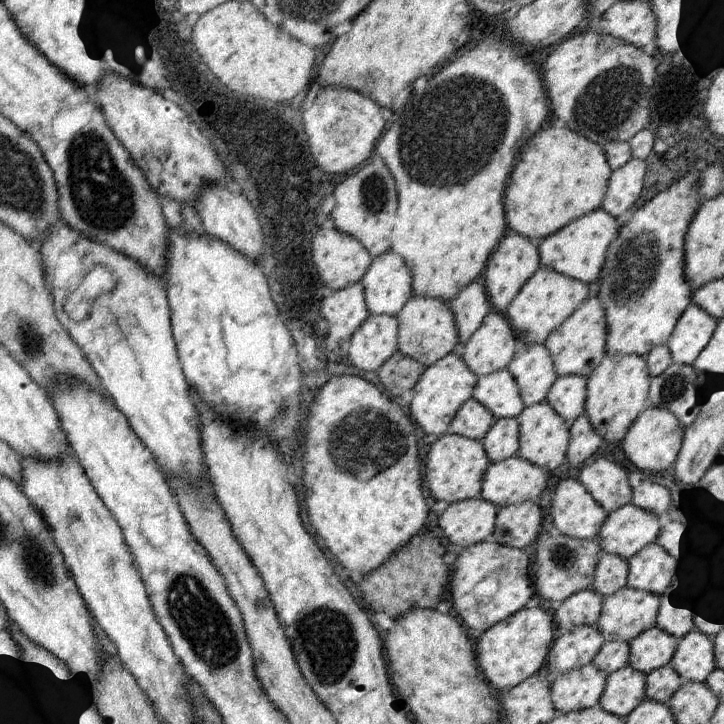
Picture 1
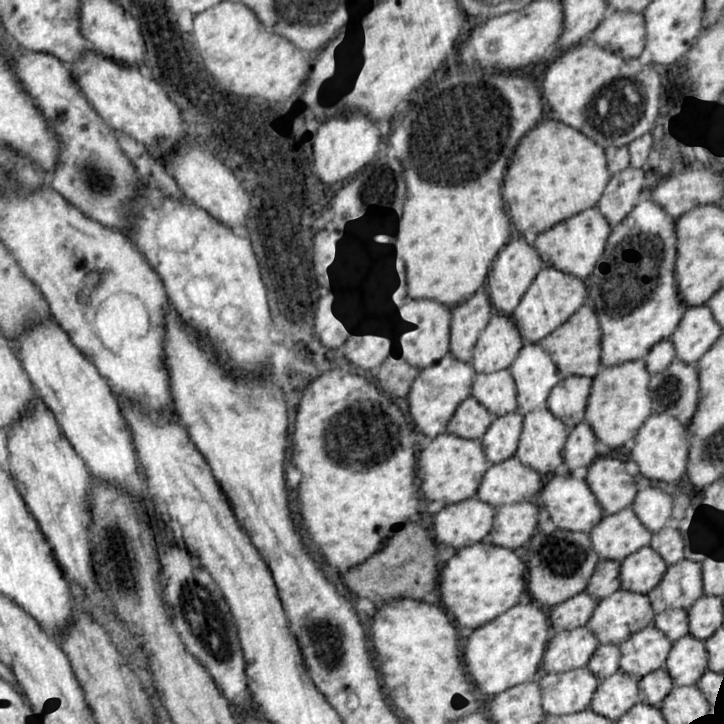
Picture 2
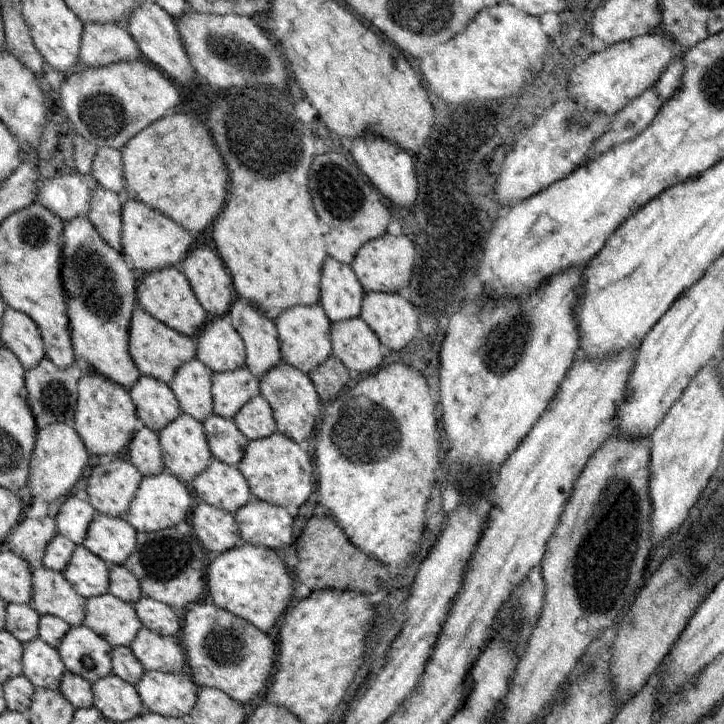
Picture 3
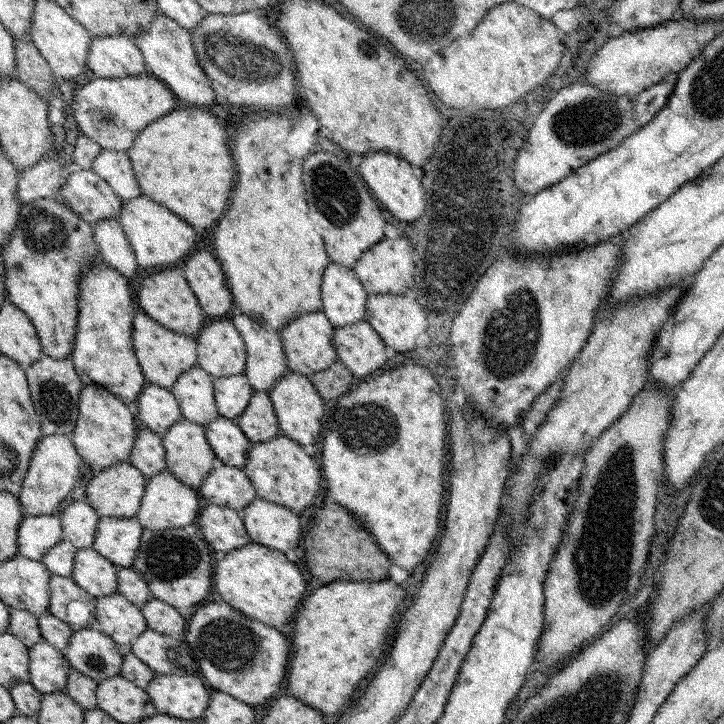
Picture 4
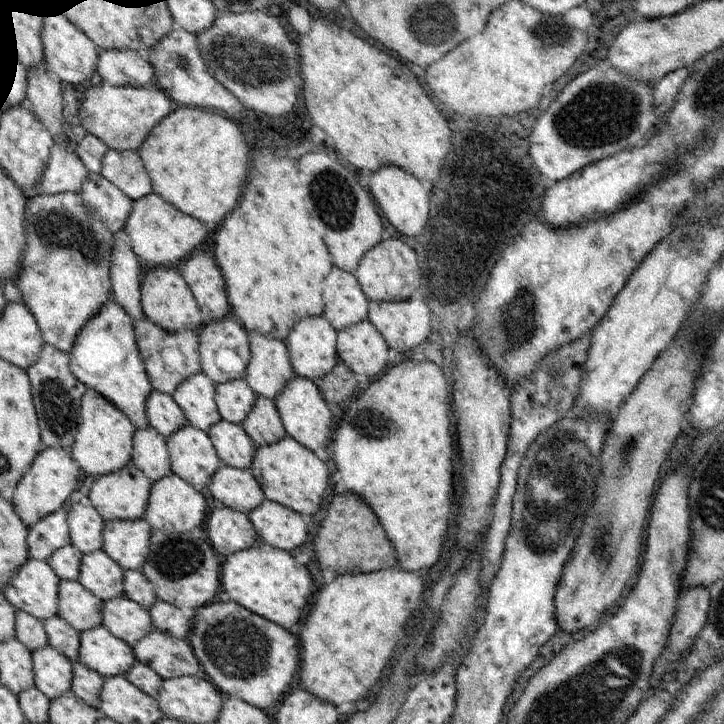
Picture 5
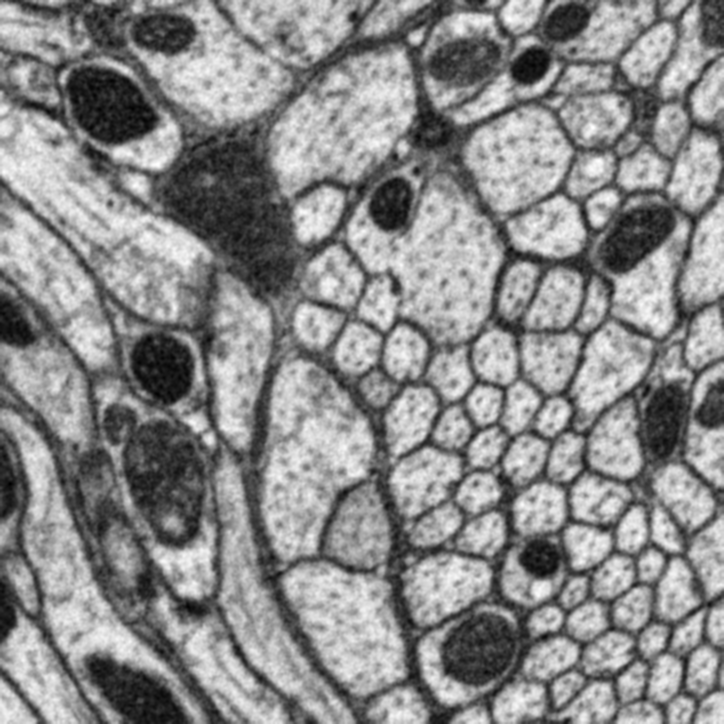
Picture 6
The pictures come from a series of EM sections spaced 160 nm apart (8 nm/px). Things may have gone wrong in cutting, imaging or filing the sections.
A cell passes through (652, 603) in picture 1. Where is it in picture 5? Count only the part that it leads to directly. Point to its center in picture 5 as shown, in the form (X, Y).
(128, 621)

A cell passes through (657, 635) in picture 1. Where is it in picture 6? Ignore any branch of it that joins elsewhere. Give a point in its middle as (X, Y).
(606, 658)

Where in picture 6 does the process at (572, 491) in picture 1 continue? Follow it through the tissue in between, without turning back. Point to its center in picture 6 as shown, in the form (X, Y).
(542, 509)

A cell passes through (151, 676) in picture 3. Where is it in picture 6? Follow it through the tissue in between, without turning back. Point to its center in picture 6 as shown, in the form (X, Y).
(519, 702)

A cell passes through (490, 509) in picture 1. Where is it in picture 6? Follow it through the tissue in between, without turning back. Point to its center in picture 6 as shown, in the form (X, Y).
(437, 529)

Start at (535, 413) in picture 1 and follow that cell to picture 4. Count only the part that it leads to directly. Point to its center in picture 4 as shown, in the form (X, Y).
(188, 458)

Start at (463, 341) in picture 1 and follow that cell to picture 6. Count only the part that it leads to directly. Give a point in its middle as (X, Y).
(450, 372)

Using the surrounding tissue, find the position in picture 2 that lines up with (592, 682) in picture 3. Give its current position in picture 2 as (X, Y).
(131, 682)

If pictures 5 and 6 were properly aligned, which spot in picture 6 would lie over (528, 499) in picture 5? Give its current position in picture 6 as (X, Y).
(195, 499)

